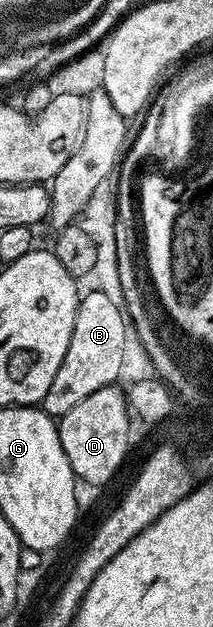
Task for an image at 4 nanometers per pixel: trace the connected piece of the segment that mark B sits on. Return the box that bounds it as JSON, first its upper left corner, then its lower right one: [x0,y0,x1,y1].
[40,289,127,419]

